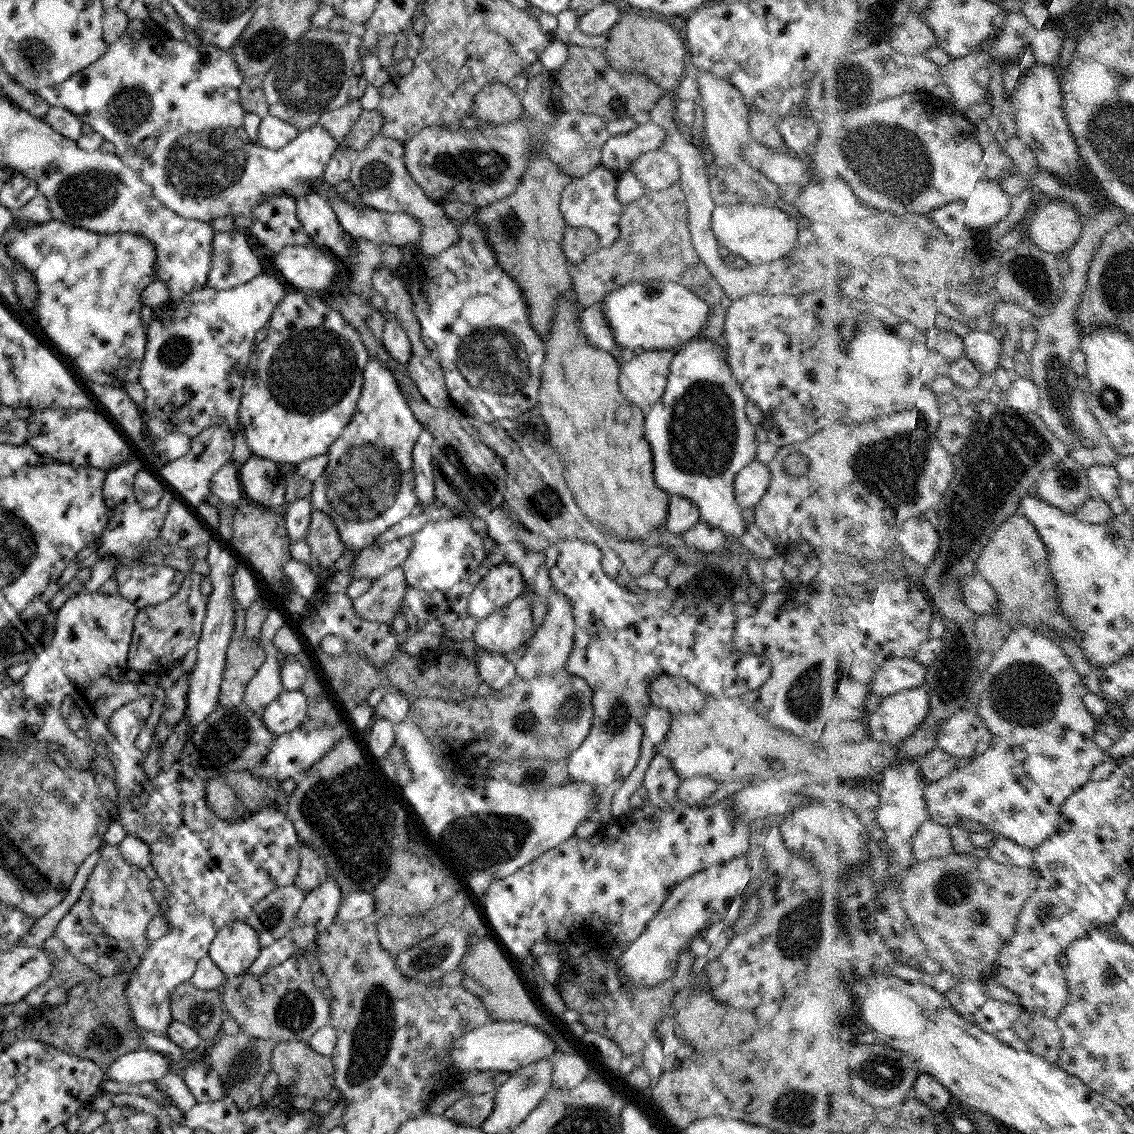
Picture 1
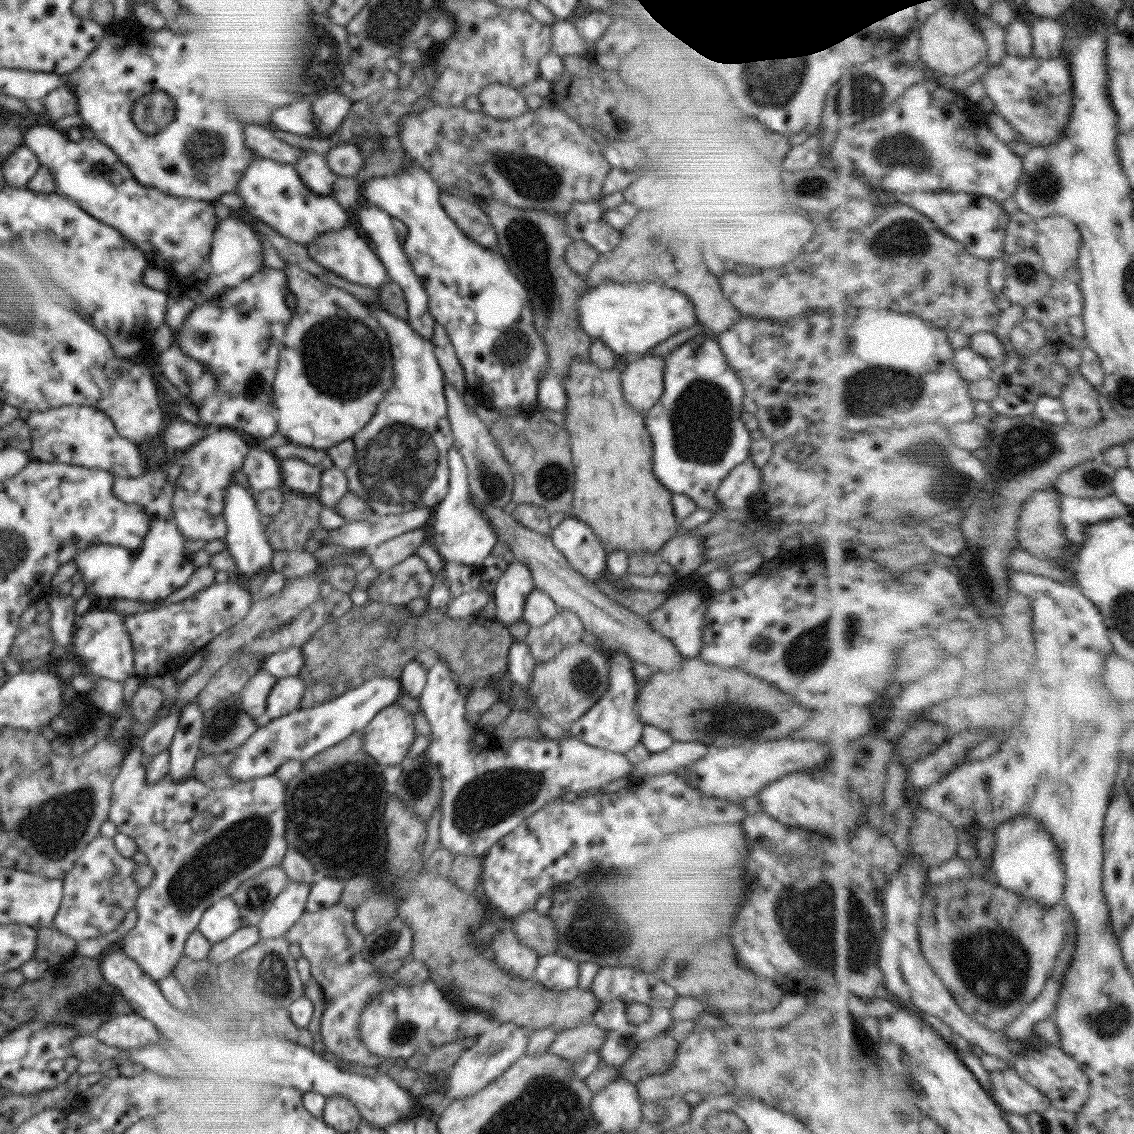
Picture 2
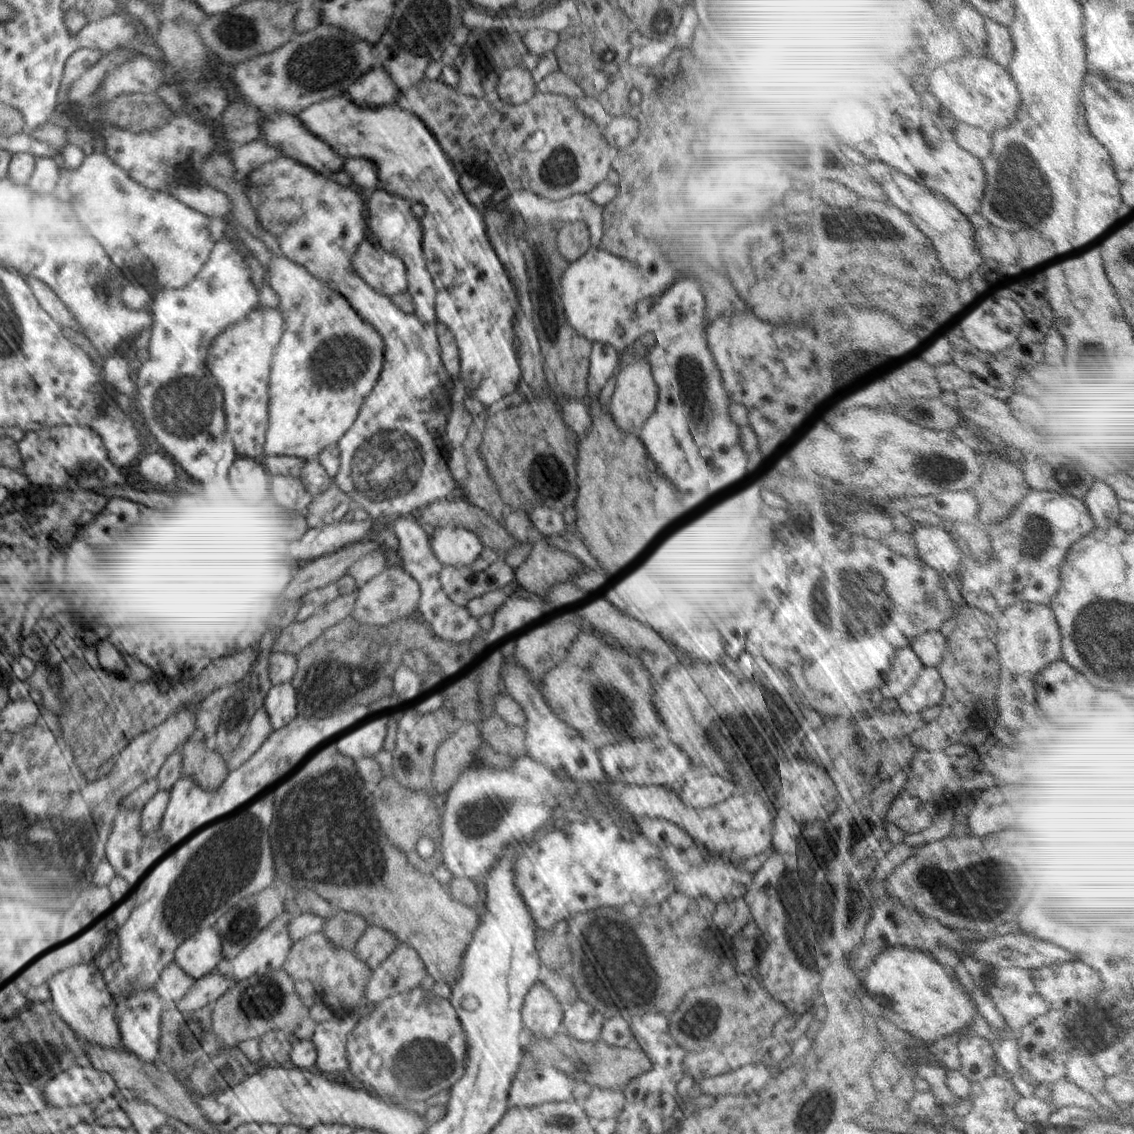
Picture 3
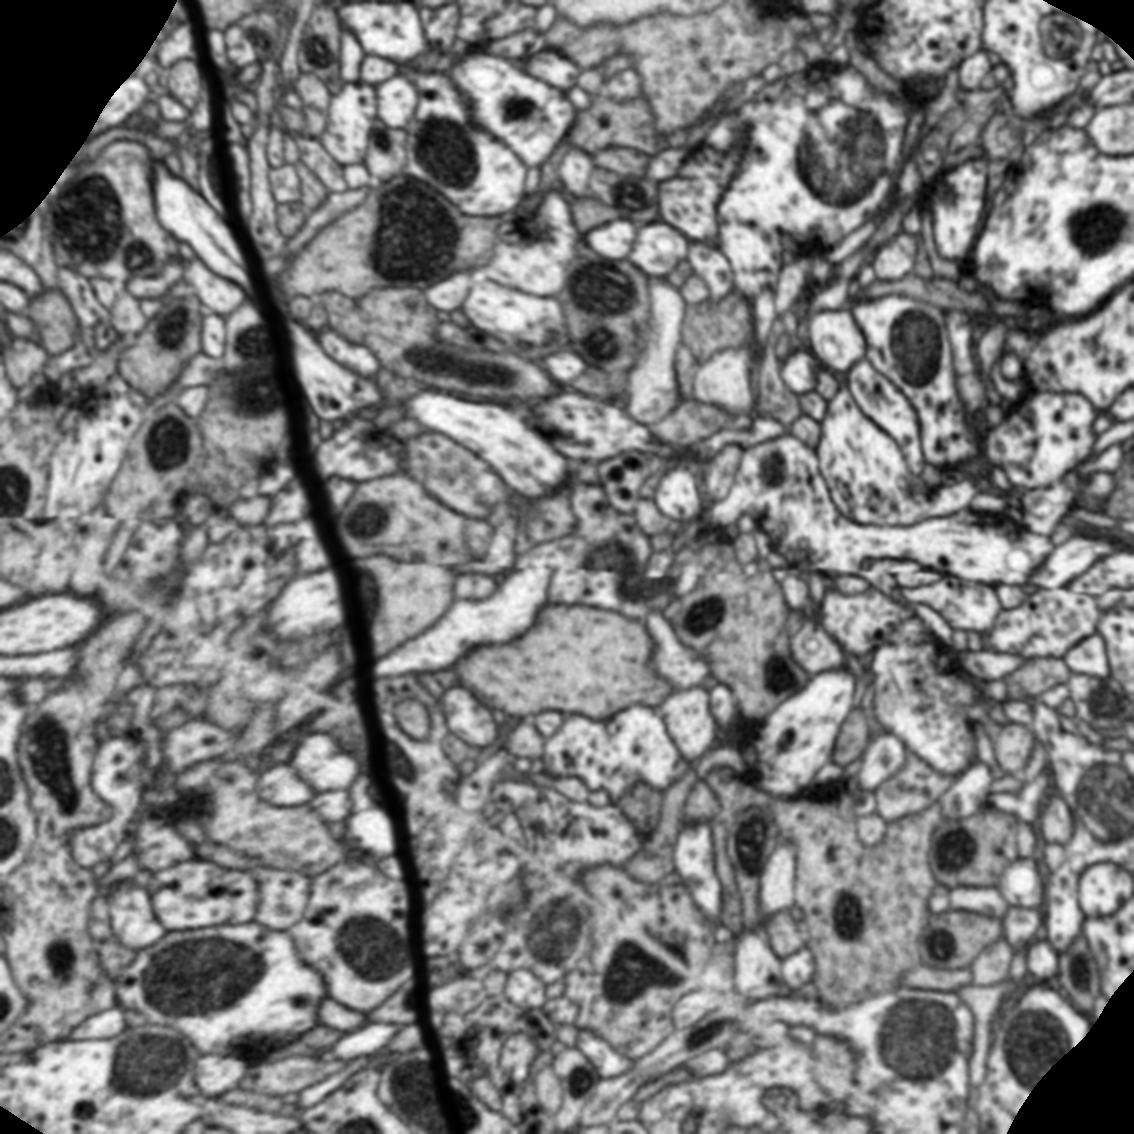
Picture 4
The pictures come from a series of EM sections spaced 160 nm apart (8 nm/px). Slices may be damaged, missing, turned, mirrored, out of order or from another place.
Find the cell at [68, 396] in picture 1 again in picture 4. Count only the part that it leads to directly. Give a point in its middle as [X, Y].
[1052, 220]

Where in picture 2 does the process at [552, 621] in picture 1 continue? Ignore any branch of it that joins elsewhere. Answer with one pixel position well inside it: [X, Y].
[545, 641]

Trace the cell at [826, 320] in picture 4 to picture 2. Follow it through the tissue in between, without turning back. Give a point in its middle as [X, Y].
[261, 468]

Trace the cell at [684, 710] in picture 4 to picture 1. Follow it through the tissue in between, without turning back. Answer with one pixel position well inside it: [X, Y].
[643, 379]

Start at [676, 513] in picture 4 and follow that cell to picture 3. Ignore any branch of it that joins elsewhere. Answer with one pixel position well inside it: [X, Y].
[455, 547]

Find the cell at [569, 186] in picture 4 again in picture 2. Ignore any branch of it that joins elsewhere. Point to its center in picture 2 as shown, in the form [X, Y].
[255, 694]

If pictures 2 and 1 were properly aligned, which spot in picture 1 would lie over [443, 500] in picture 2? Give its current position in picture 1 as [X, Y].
[412, 517]

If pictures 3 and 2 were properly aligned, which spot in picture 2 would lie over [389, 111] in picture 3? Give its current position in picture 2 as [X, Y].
[359, 109]

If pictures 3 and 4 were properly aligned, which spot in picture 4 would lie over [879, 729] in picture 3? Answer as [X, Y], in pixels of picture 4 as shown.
[279, 722]

